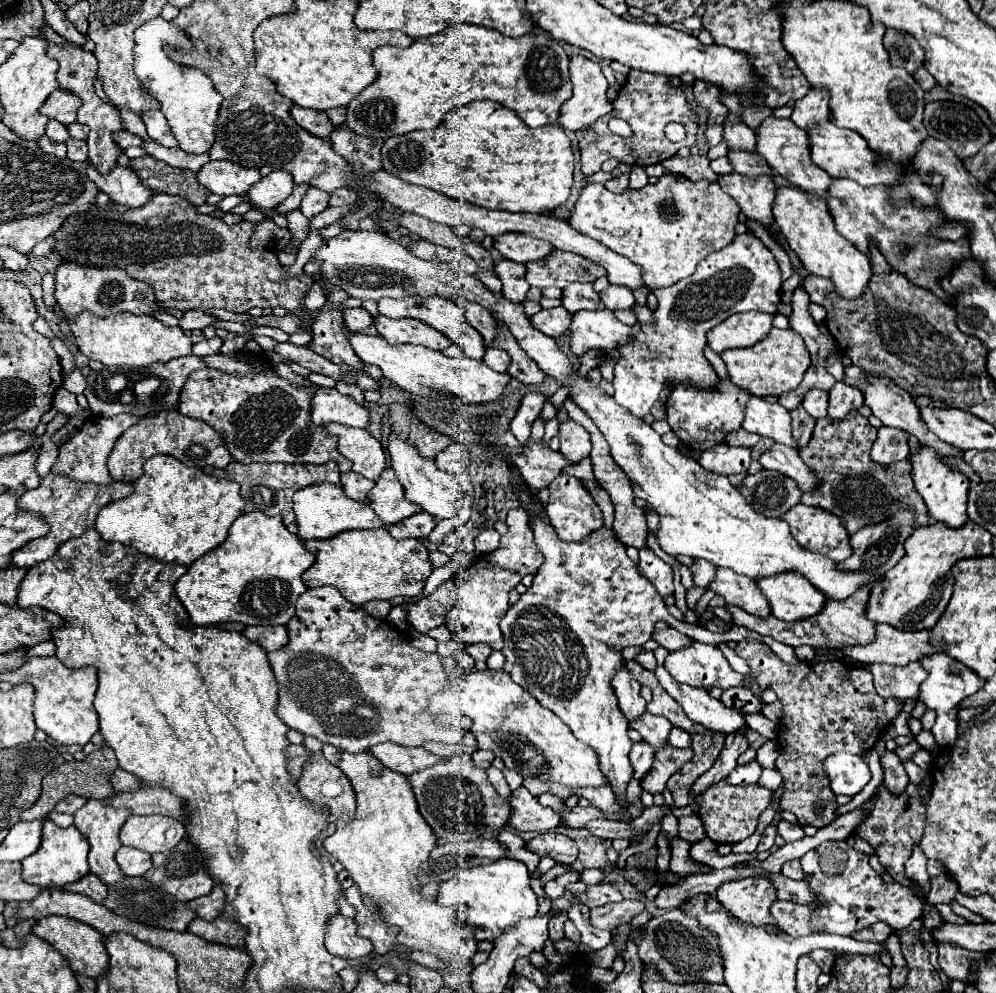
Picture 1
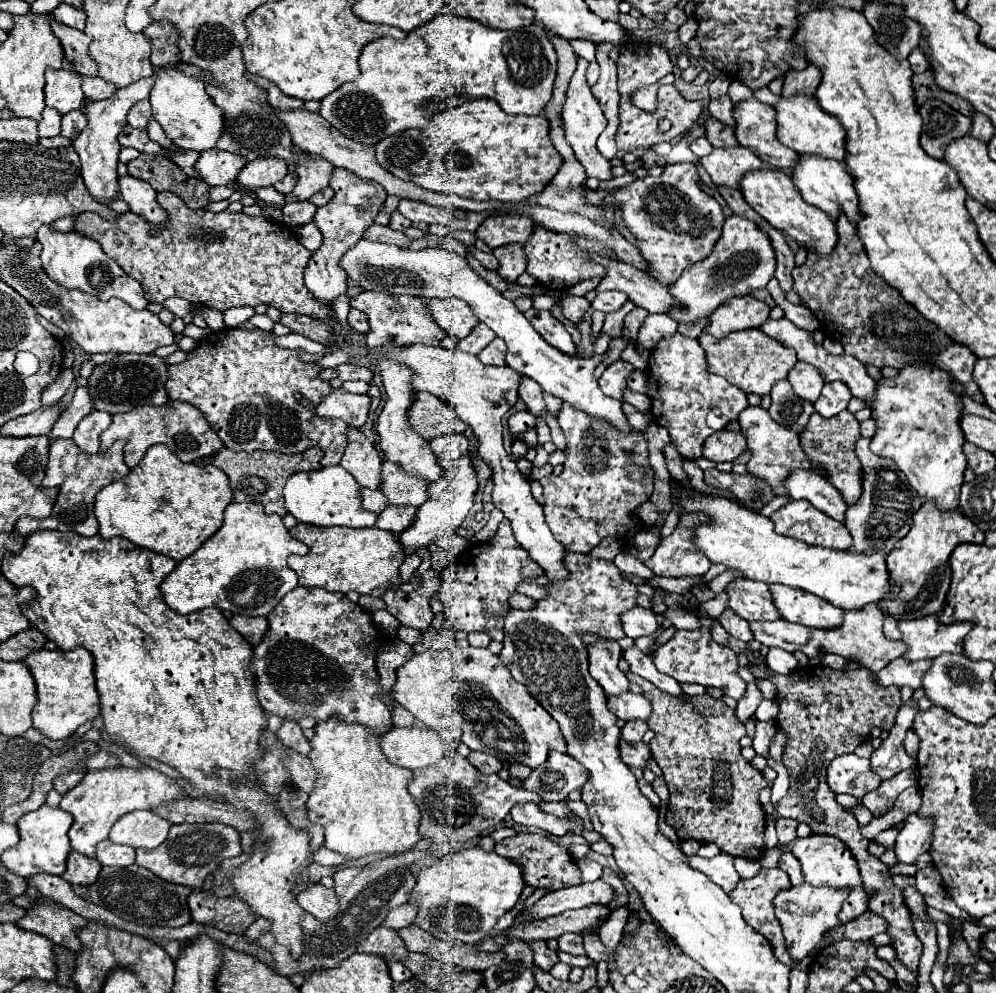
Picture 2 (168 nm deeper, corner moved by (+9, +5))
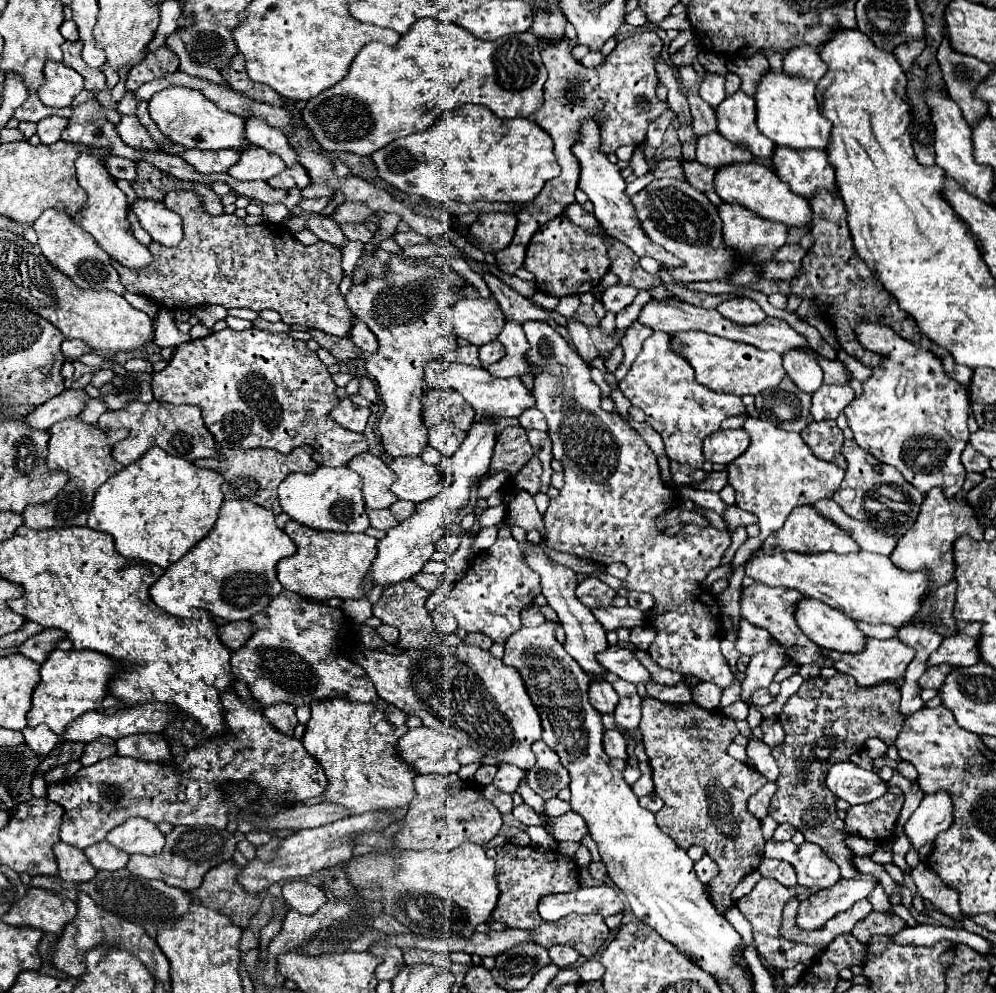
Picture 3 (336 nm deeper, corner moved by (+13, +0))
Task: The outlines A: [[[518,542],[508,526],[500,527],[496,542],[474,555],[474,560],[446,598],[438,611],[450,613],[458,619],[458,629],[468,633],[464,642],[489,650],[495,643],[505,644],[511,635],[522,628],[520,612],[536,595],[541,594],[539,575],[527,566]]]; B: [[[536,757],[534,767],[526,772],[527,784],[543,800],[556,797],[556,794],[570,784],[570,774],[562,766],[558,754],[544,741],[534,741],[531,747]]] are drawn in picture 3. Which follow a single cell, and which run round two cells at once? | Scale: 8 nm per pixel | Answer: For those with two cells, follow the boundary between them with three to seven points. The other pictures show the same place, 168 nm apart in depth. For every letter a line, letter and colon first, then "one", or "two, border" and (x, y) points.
A: two, border (468, 633), (481, 631), (495, 641)
B: one

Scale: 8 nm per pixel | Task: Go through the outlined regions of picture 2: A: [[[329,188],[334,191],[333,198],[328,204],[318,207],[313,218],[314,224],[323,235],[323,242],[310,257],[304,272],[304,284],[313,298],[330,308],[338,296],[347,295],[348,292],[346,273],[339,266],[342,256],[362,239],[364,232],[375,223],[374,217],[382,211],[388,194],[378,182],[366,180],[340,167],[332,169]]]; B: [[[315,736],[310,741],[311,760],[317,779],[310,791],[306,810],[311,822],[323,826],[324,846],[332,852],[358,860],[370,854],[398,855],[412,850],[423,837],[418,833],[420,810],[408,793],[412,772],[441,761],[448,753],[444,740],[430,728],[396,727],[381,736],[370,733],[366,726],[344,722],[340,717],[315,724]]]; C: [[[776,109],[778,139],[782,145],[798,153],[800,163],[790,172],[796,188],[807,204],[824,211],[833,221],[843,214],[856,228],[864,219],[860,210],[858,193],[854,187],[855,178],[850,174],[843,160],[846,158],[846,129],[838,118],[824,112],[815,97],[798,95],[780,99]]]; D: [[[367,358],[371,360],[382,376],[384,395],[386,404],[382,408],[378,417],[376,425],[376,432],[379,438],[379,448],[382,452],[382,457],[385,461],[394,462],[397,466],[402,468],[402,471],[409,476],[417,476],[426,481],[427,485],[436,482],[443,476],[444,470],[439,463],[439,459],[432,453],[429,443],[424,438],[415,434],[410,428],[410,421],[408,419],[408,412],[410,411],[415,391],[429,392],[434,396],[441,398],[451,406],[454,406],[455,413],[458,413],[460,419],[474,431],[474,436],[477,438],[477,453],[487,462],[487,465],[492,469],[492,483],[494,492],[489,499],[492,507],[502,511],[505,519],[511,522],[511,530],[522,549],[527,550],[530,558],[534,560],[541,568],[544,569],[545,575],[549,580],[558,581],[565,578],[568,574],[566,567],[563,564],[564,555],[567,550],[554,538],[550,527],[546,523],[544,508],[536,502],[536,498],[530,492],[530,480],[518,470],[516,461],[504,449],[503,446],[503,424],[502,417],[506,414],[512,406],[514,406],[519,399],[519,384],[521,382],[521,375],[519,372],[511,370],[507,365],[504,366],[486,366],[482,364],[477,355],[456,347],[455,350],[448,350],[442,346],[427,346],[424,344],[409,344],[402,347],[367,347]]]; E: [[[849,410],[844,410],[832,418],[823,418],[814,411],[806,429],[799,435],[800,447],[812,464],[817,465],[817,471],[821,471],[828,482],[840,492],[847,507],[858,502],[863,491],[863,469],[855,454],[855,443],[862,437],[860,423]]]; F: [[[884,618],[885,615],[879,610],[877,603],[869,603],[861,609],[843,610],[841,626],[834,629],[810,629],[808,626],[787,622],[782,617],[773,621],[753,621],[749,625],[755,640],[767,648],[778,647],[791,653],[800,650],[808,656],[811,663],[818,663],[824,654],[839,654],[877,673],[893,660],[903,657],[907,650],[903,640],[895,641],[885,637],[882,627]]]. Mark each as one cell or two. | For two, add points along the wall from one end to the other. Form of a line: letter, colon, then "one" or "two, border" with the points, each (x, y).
A: one
B: two, border (381, 736), (379, 738), (379, 745), (383, 755), (395, 765), (406, 767), (412, 771)
C: two, border (800, 156), (812, 155), (842, 161)
D: two, border (374, 364), (384, 357), (406, 366), (412, 372), (410, 386), (414, 391)
E: one
F: one

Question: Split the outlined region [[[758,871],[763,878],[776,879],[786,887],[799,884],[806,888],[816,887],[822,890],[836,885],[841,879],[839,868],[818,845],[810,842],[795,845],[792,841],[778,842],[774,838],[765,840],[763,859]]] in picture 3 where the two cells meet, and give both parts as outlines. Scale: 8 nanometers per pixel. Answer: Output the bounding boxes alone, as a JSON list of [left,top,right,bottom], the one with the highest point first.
[[763,838,841,889],[758,857,797,887]]

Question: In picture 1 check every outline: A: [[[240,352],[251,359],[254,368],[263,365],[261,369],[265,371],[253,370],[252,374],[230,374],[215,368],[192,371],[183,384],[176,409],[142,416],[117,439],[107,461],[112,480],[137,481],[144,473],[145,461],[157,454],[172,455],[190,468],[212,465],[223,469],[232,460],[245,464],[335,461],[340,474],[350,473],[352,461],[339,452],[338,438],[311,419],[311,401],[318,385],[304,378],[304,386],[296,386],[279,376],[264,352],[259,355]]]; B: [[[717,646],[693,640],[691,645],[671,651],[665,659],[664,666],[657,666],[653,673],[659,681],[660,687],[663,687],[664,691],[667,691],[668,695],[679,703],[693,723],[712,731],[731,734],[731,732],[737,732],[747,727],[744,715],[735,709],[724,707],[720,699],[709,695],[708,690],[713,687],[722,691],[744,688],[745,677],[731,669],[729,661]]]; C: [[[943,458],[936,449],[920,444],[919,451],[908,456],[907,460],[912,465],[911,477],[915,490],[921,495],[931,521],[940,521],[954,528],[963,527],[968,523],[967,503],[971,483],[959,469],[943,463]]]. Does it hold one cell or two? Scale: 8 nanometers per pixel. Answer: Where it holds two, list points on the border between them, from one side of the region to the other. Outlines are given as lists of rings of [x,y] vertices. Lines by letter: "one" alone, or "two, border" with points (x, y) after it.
A: two, border (176, 410), (187, 416), (204, 420), (214, 428), (223, 439), (225, 448), (232, 459)
B: two, border (664, 665), (664, 668), (677, 681), (707, 690)
C: one

